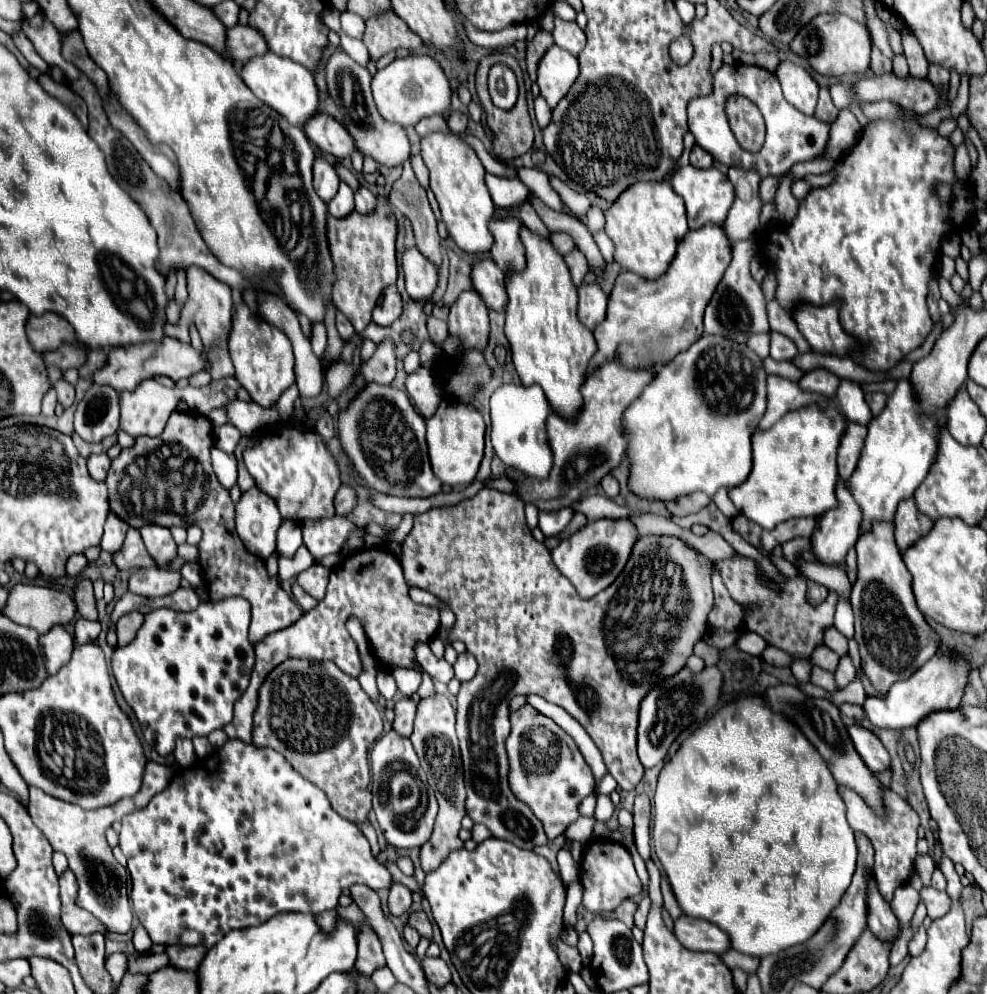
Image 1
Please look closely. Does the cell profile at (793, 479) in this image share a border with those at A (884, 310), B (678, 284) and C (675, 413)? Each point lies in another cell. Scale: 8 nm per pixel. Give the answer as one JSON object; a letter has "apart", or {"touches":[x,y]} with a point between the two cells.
{"A":"apart","B":"apart","C":{"touches":[751,462]}}

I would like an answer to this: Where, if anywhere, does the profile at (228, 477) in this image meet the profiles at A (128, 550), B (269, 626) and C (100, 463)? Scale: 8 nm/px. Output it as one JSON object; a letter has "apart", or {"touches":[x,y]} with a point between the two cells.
{"A":"apart","B":{"touches":[214,471]},"C":"apart"}

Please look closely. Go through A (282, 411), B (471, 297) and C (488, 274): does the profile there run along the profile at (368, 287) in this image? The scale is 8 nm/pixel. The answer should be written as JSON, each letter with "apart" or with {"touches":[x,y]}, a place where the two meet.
{"A":"apart","B":"apart","C":"apart"}

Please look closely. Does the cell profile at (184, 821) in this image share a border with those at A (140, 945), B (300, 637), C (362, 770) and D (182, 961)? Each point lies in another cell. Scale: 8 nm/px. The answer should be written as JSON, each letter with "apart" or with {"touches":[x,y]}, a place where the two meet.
{"A":{"touches":[146,931]},"B":{"touches":[241,739]},"C":{"touches":[306,780]},"D":{"touches":[189,945]}}

